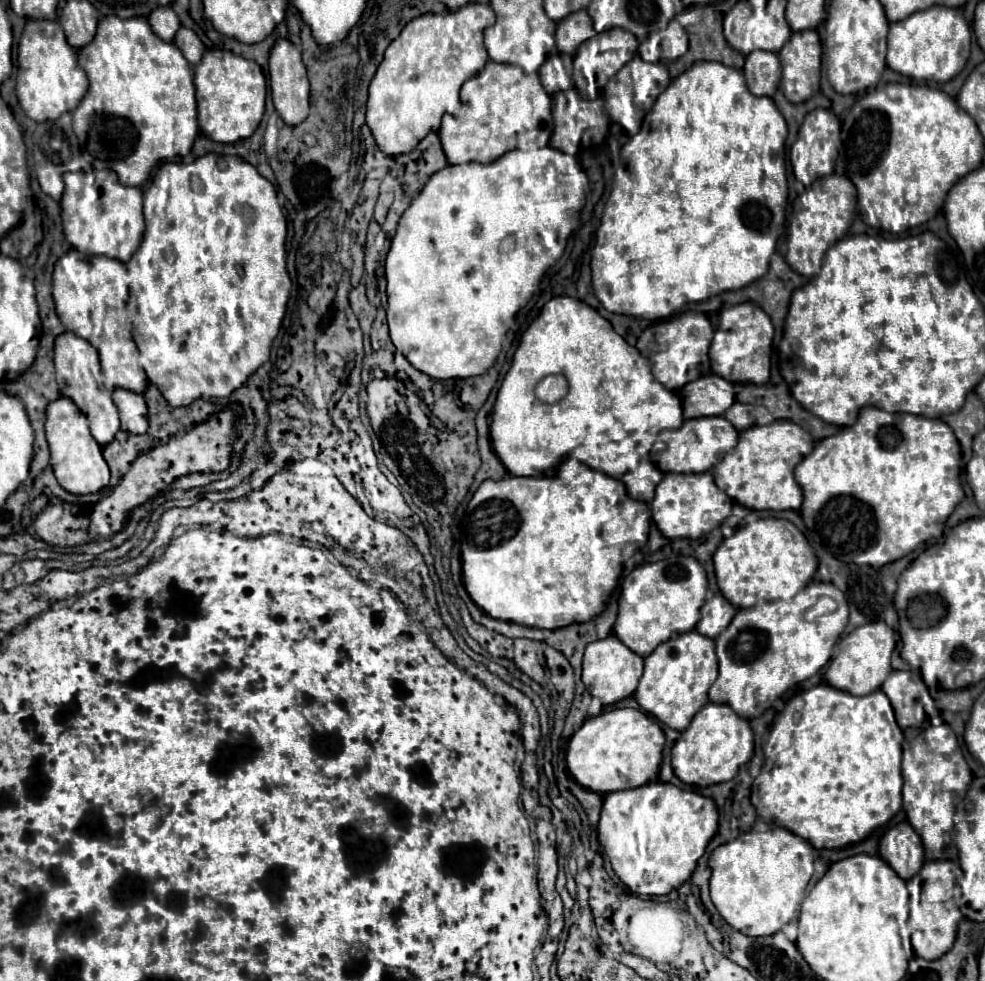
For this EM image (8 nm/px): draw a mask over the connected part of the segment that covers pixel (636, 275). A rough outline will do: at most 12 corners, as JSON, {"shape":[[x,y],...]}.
{"shape":[[695,62],[621,148],[591,254],[659,320],[767,272],[787,124]]}

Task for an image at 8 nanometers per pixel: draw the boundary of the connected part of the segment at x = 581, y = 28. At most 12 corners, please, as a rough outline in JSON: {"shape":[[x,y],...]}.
{"shape":[[577,10],[557,24],[556,49],[575,54],[593,38],[587,10]]}

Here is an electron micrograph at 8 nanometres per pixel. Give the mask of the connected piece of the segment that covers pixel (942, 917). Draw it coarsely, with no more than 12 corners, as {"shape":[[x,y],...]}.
{"shape":[[949,862],[915,876],[909,926],[915,954],[941,958],[963,918]]}

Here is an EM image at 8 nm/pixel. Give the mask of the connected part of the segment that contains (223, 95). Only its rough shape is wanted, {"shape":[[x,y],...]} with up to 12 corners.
{"shape":[[207,50],[195,68],[199,128],[249,138],[265,112],[257,62]]}

